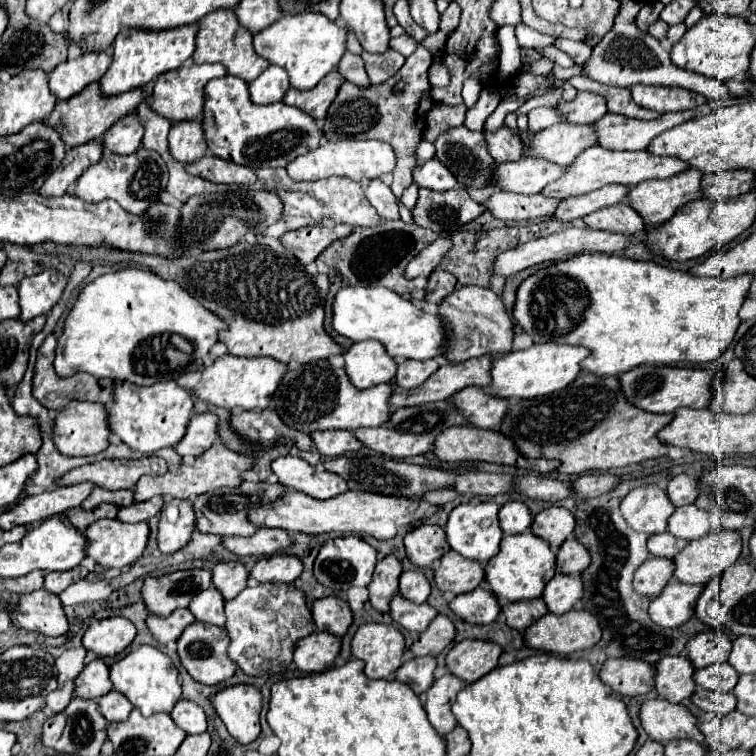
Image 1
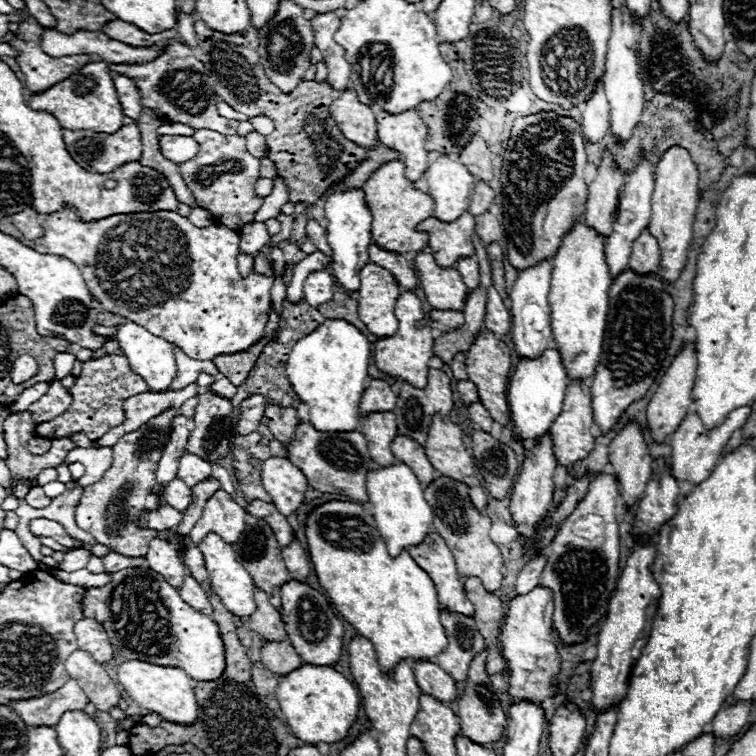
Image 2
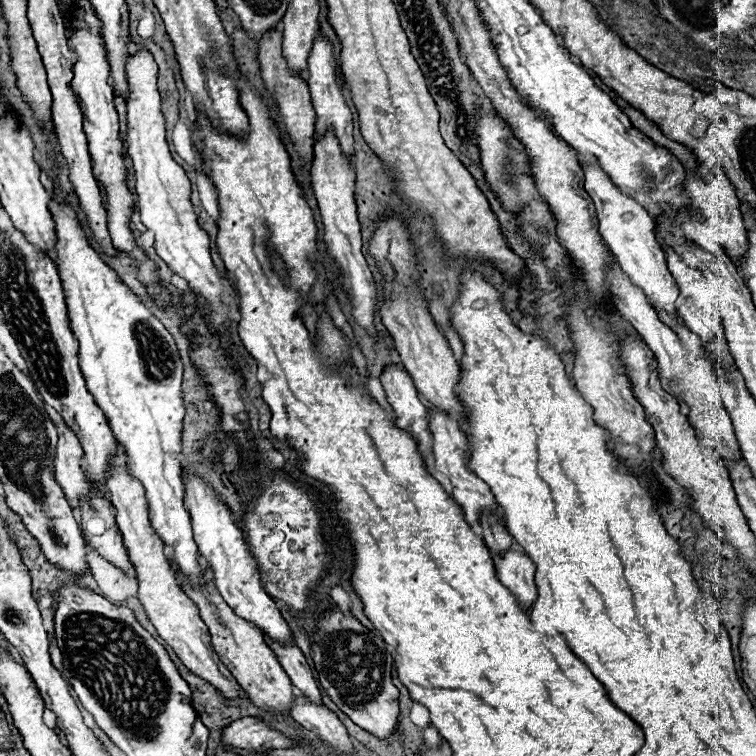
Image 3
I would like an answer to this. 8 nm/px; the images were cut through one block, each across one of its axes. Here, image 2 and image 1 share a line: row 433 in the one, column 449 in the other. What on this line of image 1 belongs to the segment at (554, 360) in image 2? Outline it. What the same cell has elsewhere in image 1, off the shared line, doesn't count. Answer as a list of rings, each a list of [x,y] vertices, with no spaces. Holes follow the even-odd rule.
[[[480,502],[480,504],[460,504],[456,506],[446,524],[446,540],[452,550],[462,554],[468,560],[488,562],[496,552],[502,538],[502,530],[498,526],[498,504]]]

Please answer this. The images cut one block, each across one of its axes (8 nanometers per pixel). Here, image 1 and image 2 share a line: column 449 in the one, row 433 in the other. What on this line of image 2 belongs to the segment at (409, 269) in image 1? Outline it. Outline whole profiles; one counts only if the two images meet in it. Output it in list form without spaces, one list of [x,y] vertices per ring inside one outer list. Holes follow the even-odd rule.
[[[254,394],[254,396],[246,398],[240,406],[240,420],[236,424],[236,432],[242,434],[242,436],[254,432],[254,428],[258,428],[258,424],[264,418],[266,404],[268,404],[266,398],[260,396],[260,394]]]

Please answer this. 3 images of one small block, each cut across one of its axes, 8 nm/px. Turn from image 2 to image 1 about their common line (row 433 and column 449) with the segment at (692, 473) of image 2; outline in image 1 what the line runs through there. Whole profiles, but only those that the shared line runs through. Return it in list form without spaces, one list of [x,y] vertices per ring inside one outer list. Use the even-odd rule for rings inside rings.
[[[444,674],[426,692],[424,710],[426,710],[426,716],[428,716],[430,724],[434,726],[434,730],[440,736],[446,736],[456,726],[456,720],[450,712],[450,706],[454,704],[456,694],[462,690],[462,686],[464,686],[462,680],[458,680],[452,674]]]

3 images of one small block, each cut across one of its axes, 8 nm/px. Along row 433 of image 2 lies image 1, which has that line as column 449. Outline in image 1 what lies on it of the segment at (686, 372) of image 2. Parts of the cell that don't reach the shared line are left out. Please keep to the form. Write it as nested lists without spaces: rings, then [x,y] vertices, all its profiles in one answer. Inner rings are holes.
[[[462,640],[446,654],[446,668],[452,676],[470,684],[498,666],[502,648],[484,640]]]

